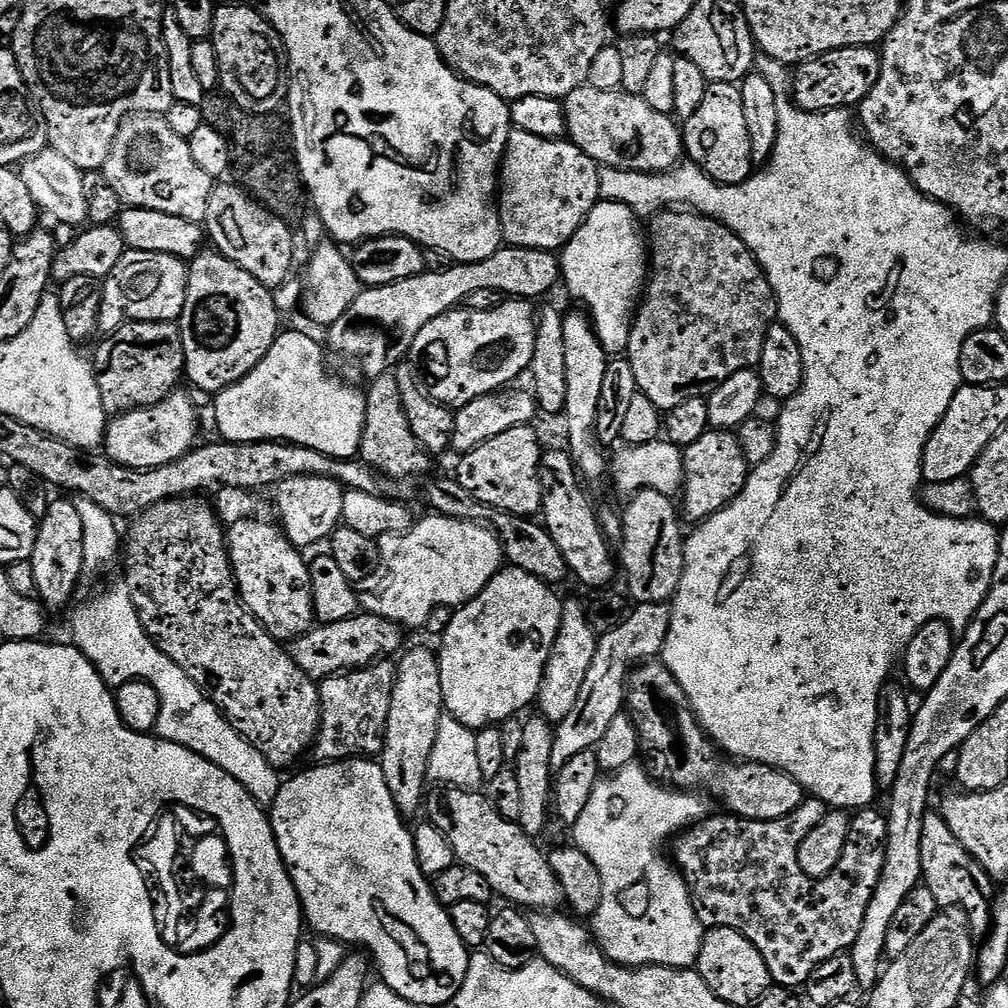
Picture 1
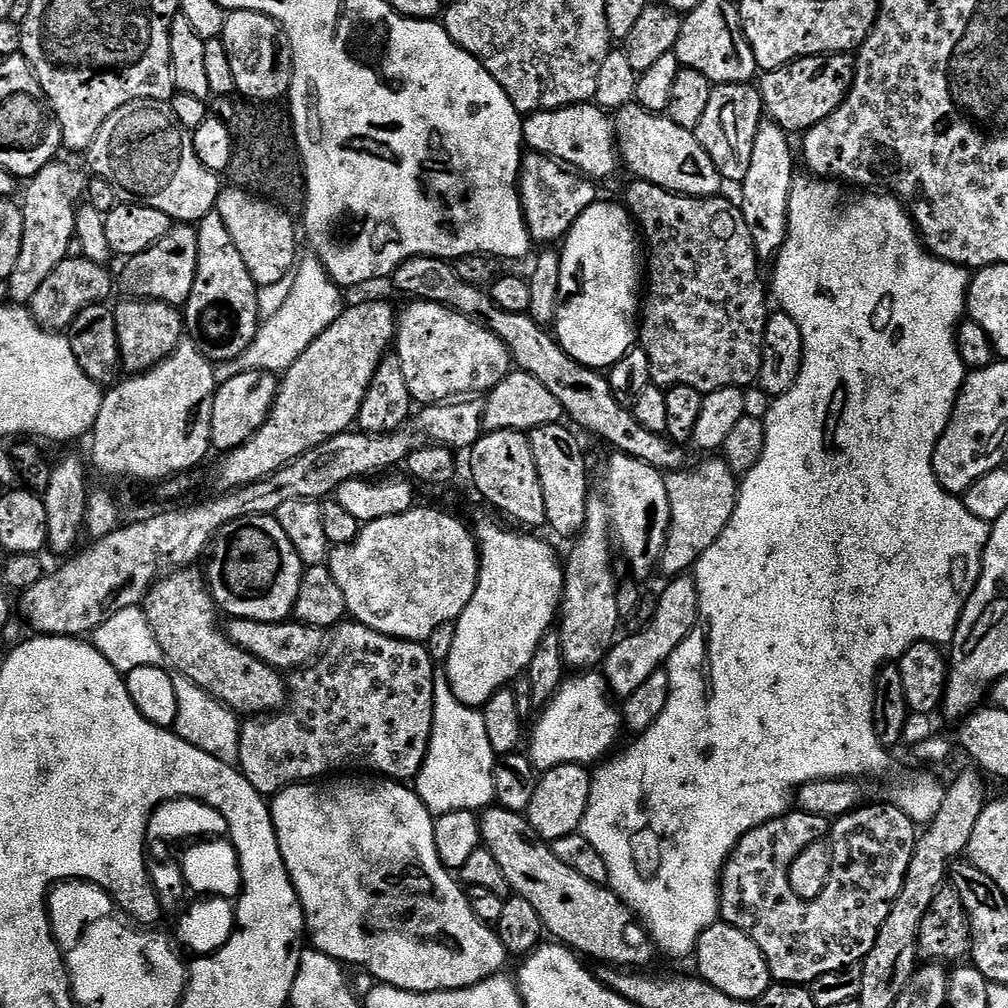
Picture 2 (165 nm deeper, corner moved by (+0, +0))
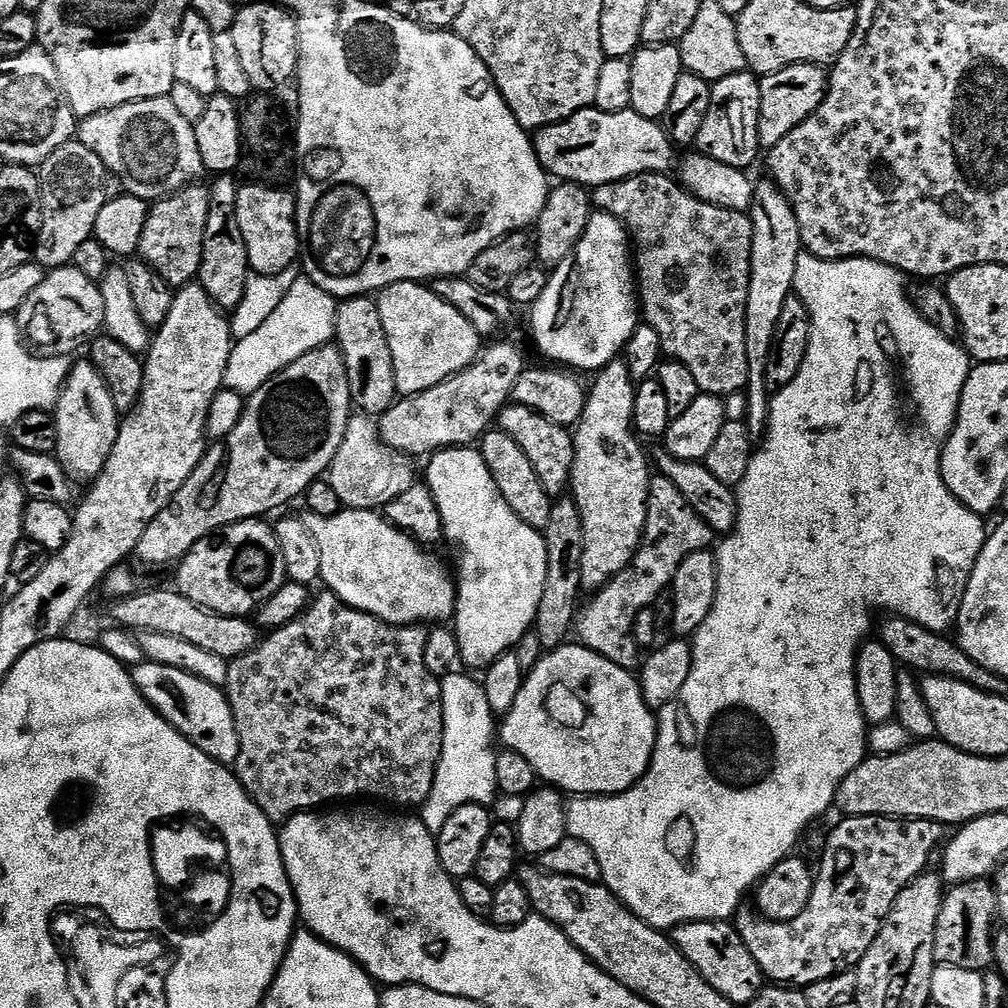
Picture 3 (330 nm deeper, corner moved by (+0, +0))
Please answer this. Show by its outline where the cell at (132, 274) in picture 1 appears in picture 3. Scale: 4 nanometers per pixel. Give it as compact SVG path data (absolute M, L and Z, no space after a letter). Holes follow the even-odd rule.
M189 186L155 201L148 210L146 230L142 230L139 259L146 261L174 290L193 283L200 274L209 194L207 187L200 187Z

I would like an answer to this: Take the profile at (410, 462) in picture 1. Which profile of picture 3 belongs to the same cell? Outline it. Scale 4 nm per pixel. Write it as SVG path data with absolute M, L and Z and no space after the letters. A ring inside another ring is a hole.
M371 295L349 296L337 303L334 344L344 355L353 405L373 418L383 416L396 403L398 393L394 382L394 358L390 358L390 342L386 342L386 330L382 330L382 318Z

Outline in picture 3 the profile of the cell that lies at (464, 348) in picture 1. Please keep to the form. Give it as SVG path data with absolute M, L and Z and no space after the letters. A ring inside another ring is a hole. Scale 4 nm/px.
M407 280L381 288L376 300L390 342L390 358L394 358L394 382L401 397L413 396L422 390L446 382L476 361L482 338L466 318L450 302L446 302L427 283Z

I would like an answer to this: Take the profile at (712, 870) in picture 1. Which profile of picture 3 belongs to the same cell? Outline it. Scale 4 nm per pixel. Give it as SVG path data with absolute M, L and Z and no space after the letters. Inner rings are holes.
M849 816L849 817L843 817L841 821L842 821L841 824L836 825L828 836L828 845L826 845L824 848L824 857L821 858L820 868L818 864L818 871L815 873L814 876L812 893L810 894L810 902L806 906L805 910L802 910L802 914L798 915L797 918L794 918L792 920L765 920L765 918L760 916L760 914L753 907L749 906L749 908L747 908L747 906L742 906L737 909L737 912L734 917L734 927L736 929L736 932L742 938L744 943L746 943L746 948L748 949L748 951L750 951L750 954L753 955L754 960L758 962L758 966L760 967L761 970L763 970L765 977L767 977L767 979L771 981L773 985L805 986L808 984L812 984L814 982L821 982L822 979L830 979L831 976L834 976L837 973L846 972L855 969L856 965L860 963L860 959L862 959L866 954L866 950L870 950L870 946L874 942L874 938L876 937L876 935L880 933L880 925L883 924L884 919L886 919L886 917L890 914L890 910L892 909L892 904L898 898L898 894L900 893L900 891L902 891L902 889L904 889L906 885L908 885L916 876L919 876L921 872L925 871L925 869L929 867L928 859L931 858L932 851L934 851L936 848L936 843L938 843L937 848L938 845L941 843L940 840L940 832L942 832L941 825L934 823L933 820L917 820L915 818L897 818L895 816Z

